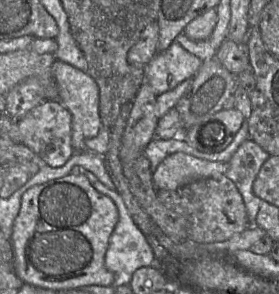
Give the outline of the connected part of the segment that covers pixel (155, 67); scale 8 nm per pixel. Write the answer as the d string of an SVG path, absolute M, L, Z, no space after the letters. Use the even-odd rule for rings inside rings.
M174 41L166 50L157 52L146 65L145 82L151 86L154 93L158 96L174 89L184 80L194 78L202 64L203 61L200 58L191 54L179 43Z

